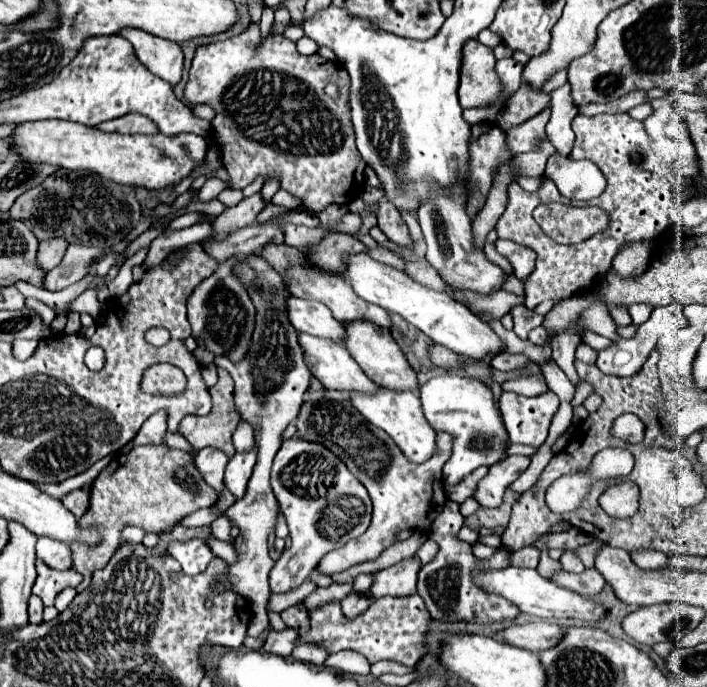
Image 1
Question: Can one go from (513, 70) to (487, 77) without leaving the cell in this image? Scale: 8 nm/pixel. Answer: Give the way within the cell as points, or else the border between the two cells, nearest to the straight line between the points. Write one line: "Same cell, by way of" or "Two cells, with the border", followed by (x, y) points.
Two cells, with the border (497, 60), (496, 71), (498, 72), (499, 78), (503, 80), (503, 90), (505, 91), (505, 94), (508, 97)

